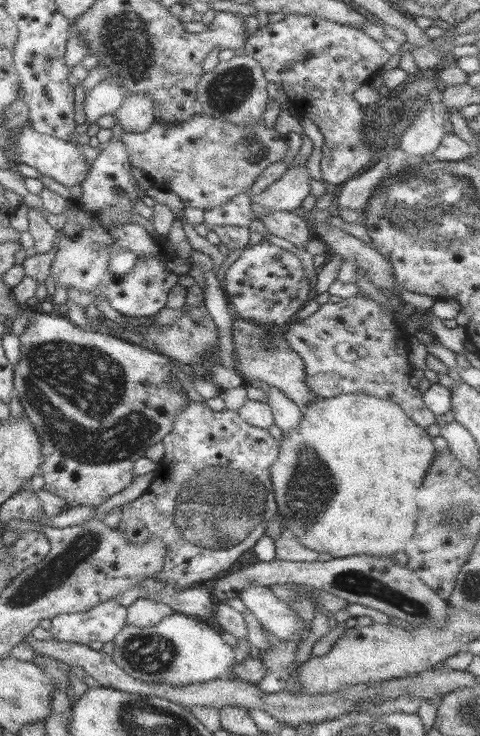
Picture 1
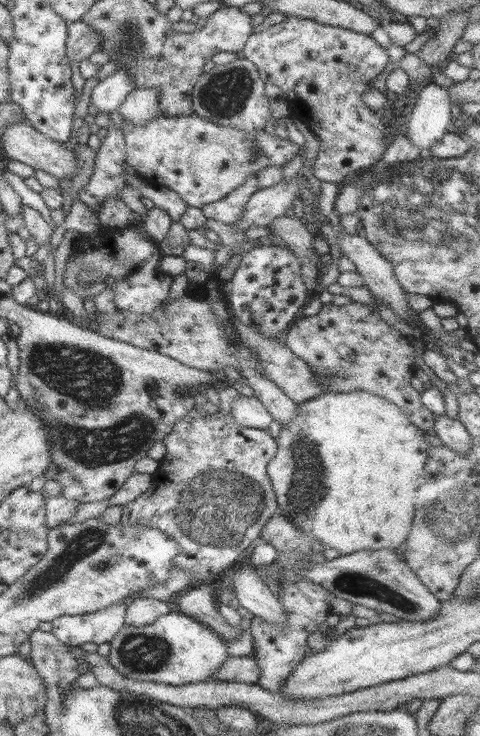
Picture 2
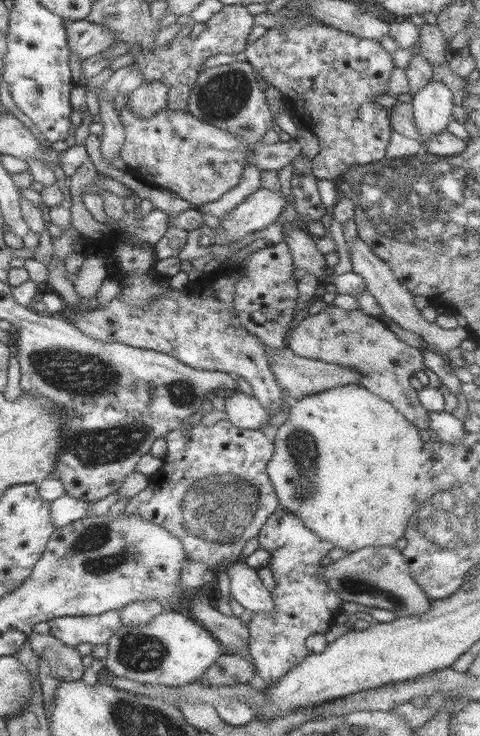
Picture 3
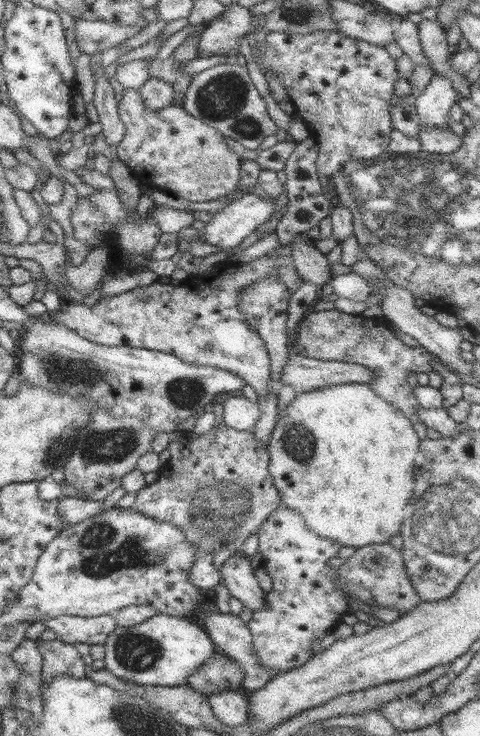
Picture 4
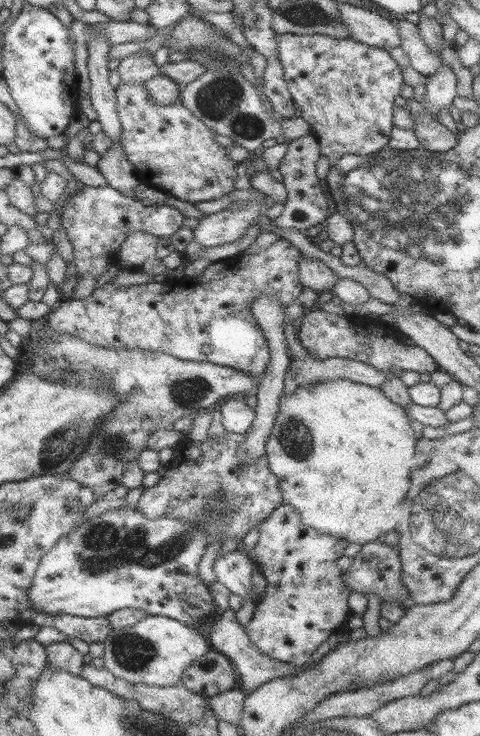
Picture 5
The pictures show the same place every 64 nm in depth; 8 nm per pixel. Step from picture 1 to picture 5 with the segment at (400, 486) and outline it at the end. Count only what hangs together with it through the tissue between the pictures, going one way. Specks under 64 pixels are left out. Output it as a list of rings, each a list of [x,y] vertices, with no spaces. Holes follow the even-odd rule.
[[[330,380],[298,386],[293,394],[280,396],[278,414],[265,444],[265,457],[270,471],[278,478],[283,502],[298,511],[305,526],[348,544],[364,546],[394,531],[396,506],[410,490],[410,461],[418,437],[406,410],[386,398],[379,388],[352,380]]]

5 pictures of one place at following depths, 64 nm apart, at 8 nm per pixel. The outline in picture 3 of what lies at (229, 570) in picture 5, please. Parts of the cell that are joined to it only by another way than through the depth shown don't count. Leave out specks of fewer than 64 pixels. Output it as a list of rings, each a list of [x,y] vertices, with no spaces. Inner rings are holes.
[[[242,559],[227,565],[231,583],[231,597],[253,613],[272,614],[275,600],[263,586],[256,569],[248,567]]]

